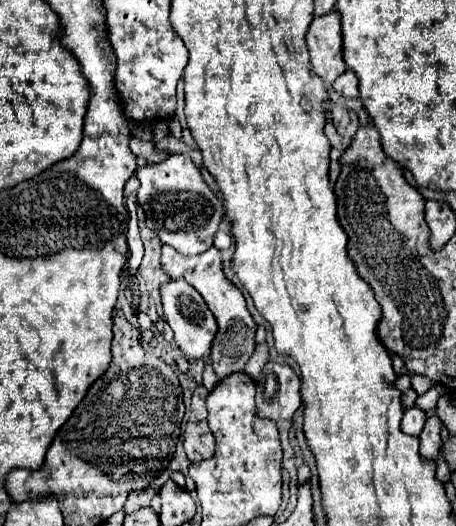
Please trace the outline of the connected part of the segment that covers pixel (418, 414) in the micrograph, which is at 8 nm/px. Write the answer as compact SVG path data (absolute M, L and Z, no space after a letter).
M412 406L404 412L404 418L402 418L402 430L404 432L410 432L412 436L418 436L422 426L426 422L426 412L418 406Z

